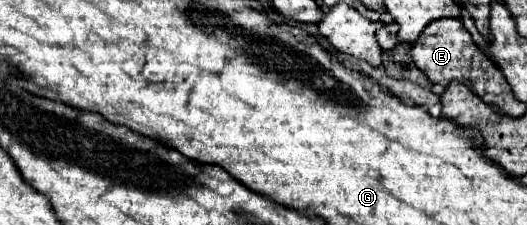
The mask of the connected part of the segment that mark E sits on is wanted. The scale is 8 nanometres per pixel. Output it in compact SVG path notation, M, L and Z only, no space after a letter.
M437 19L429 23L411 49L415 65L429 77L431 83L441 83L441 87L447 87L451 79L467 81L471 71L481 63L481 55L485 53L473 43L469 31L461 25L459 19Z

